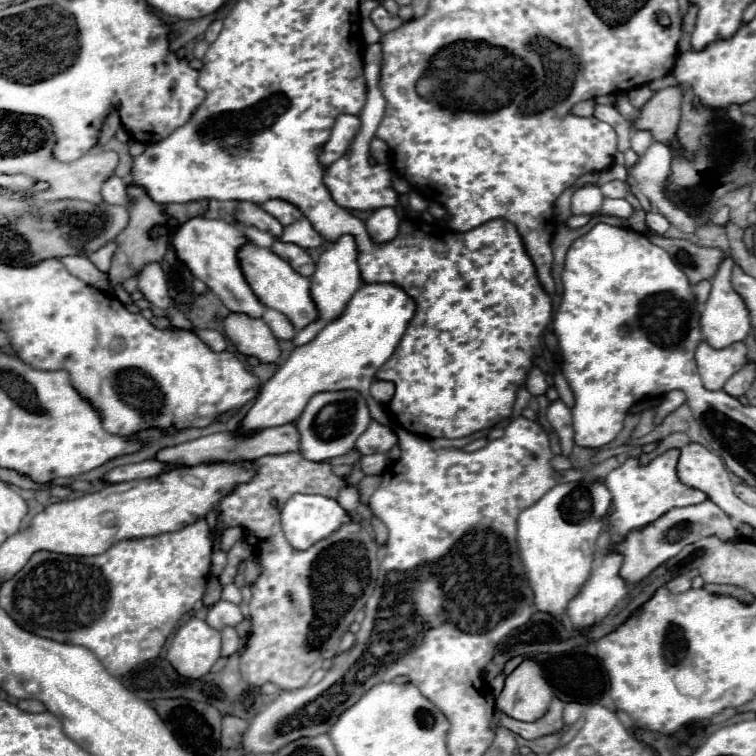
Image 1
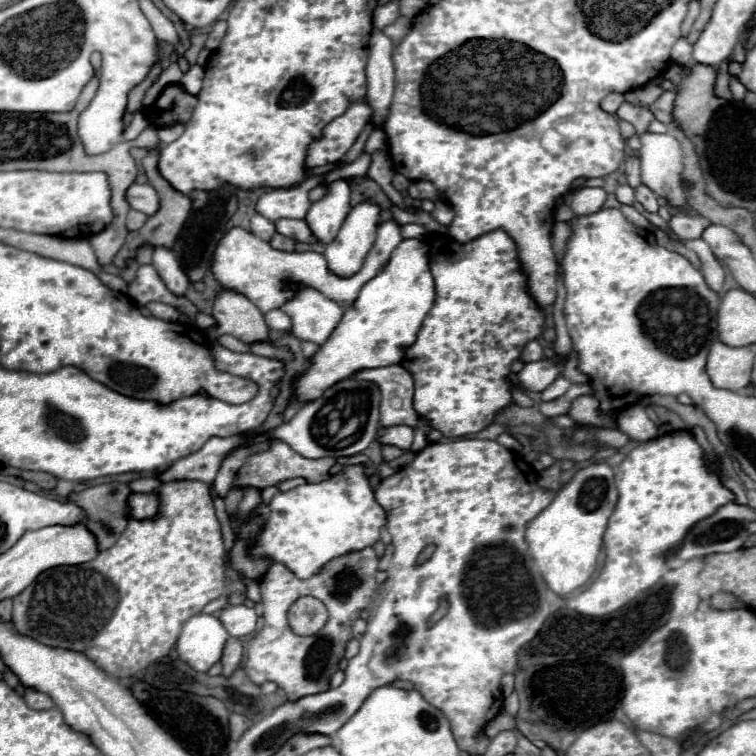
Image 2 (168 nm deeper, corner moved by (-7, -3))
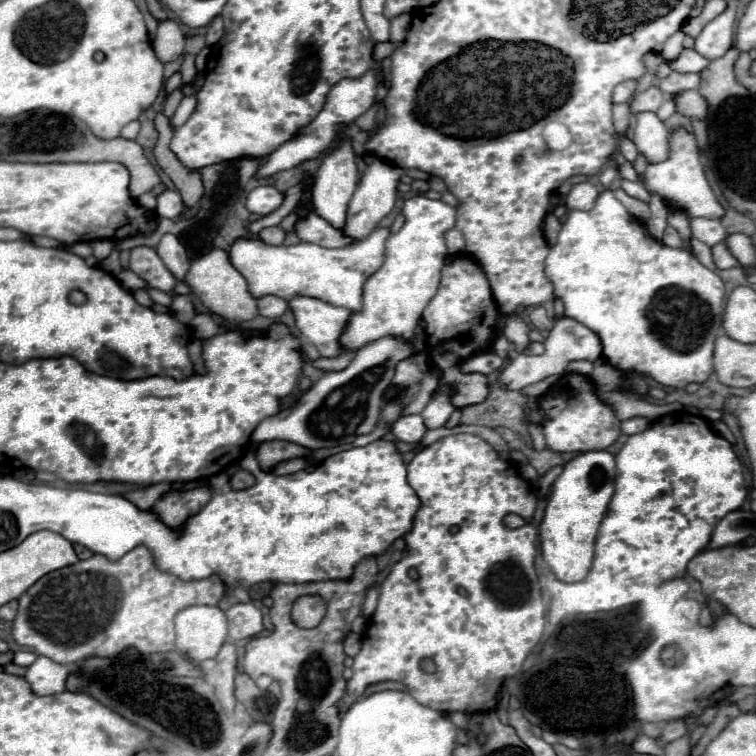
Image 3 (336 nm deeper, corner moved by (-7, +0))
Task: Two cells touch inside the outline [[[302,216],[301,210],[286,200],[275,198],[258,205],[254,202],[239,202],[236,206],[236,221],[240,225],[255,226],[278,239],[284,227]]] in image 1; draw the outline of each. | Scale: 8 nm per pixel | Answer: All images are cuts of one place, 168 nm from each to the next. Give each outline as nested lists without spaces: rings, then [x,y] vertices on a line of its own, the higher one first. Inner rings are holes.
[[[280,198],[263,202],[261,208],[263,208],[265,212],[268,212],[268,214],[271,214],[271,216],[275,216],[283,227],[291,225],[302,216],[301,210],[299,210],[297,206],[290,204],[290,202],[286,200],[281,200]]]
[[[239,202],[234,217],[238,224],[255,226],[259,230],[272,234],[276,239],[283,235],[284,227],[281,222],[275,216],[265,212],[261,205],[254,204],[254,202]]]

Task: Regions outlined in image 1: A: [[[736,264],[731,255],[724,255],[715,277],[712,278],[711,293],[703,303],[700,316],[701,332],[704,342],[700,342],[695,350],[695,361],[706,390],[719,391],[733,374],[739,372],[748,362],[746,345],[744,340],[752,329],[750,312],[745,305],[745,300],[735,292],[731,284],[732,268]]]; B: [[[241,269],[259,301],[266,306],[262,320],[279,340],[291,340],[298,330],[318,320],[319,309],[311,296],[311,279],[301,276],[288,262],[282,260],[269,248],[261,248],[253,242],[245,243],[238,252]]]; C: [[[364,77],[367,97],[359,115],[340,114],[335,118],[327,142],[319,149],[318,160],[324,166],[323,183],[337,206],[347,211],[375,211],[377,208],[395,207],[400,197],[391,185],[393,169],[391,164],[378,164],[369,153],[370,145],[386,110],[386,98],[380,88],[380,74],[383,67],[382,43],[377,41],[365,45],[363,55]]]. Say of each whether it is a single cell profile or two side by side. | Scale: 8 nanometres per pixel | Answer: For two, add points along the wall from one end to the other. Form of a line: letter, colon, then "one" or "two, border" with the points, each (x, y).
A: two, border (743, 341), (737, 341), (719, 348), (712, 347), (706, 341), (704, 342)
B: two, border (266, 307), (280, 311), (296, 330)
C: two, border (358, 115), (358, 130), (348, 148), (337, 159), (324, 167)

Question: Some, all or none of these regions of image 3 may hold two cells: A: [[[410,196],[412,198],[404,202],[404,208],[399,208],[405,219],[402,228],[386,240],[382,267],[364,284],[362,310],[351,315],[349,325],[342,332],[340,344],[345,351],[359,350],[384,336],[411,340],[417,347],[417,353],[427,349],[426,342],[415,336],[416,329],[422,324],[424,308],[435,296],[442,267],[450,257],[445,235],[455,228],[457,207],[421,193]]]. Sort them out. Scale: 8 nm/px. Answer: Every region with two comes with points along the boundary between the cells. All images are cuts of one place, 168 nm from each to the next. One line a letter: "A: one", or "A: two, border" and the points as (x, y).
A: one

